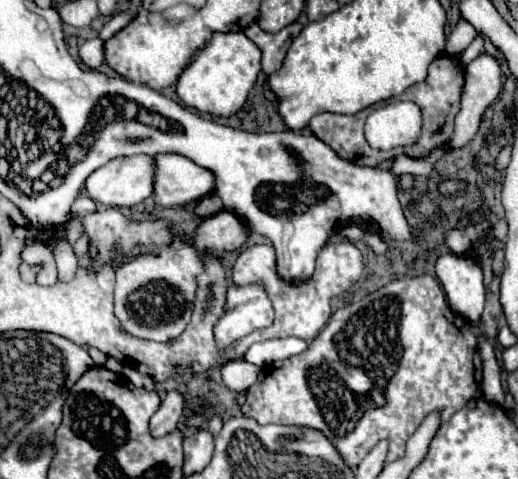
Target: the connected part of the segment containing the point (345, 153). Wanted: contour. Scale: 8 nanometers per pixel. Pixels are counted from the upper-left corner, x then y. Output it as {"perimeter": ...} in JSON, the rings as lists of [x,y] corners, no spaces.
{"perimeter":[[[369,106],[353,116],[341,116],[341,114],[317,114],[311,120],[311,132],[323,140],[333,152],[337,152],[343,160],[349,160],[359,166],[379,166],[385,160],[397,158],[397,154],[387,152],[373,152],[373,148],[367,144],[363,126],[365,118],[375,110],[375,106]]]}

